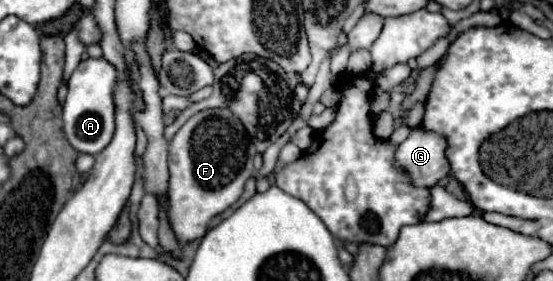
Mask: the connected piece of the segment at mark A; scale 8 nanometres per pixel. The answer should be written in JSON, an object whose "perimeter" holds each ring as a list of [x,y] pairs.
{"perimeter":[[[89,57],[77,65],[67,87],[69,87],[69,91],[67,91],[67,99],[63,105],[65,135],[77,151],[97,155],[111,143],[113,133],[115,133],[113,93],[117,87],[117,69],[111,63],[107,63],[107,59],[103,59],[103,57],[99,57],[99,59]]]}

